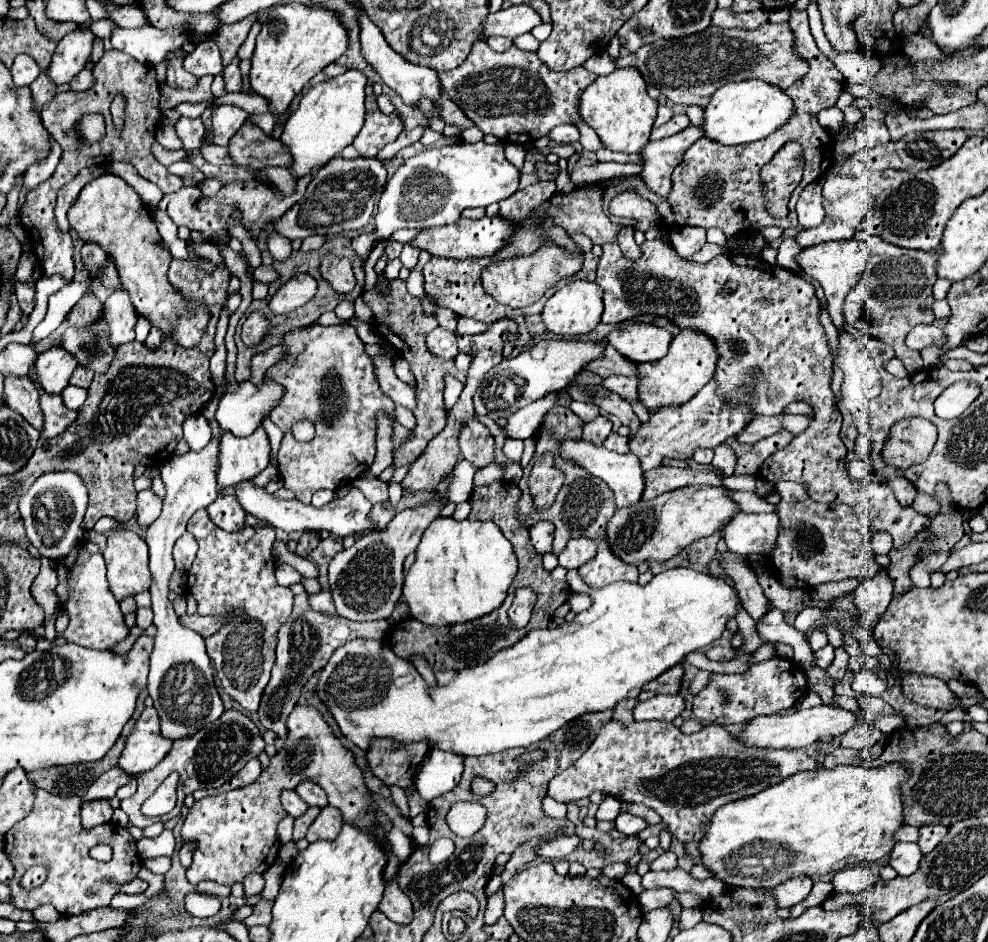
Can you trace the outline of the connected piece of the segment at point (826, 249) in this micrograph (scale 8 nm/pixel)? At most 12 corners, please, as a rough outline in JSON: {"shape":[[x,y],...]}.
{"shape":[[859,240],[801,250],[801,270],[827,296],[837,330],[845,296],[861,280],[869,246]]}

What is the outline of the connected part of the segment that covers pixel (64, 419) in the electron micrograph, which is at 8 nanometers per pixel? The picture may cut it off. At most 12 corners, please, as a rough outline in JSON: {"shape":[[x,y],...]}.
{"shape":[[39,392],[41,438],[57,436],[77,418],[59,394]]}

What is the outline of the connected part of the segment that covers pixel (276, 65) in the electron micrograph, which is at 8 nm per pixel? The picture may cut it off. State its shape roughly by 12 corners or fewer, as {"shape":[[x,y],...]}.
{"shape":[[279,4],[253,52],[251,86],[283,114],[345,54],[335,10]]}

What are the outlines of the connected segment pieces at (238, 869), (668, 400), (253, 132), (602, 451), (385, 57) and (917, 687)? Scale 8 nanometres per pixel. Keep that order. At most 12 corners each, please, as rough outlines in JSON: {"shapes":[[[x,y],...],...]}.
{"shapes":[[[317,708],[289,740],[257,782],[197,800],[187,880],[231,886],[271,868],[287,816],[279,792],[319,784],[343,820],[387,816]],[[685,328],[639,366],[649,412],[683,404],[713,378],[717,352]],[[251,120],[229,140],[235,164],[293,166],[279,140]],[[563,442],[561,456],[599,476],[615,508],[637,504],[645,490],[633,454],[589,442]],[[365,16],[361,50],[407,106],[429,98],[441,82],[435,70],[403,60]],[[903,674],[903,692],[913,702],[959,708],[959,698],[939,678]]]}

